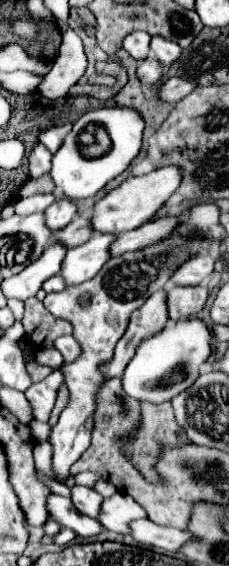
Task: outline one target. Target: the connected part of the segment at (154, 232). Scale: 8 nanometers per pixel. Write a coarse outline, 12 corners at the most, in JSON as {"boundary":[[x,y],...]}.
{"boundary":[[161,217],[121,233],[111,255],[137,251],[165,239],[177,219]]}

